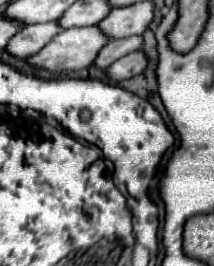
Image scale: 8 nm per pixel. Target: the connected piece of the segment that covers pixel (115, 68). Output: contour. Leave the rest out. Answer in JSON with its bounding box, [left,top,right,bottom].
[106,51,146,81]

